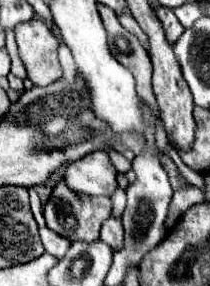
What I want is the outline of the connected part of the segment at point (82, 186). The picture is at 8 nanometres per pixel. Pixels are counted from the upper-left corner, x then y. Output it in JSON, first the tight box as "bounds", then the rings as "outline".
{"bounds":[65,150,117,196],"outline":[[[99,150],[83,156],[65,170],[65,184],[73,192],[87,196],[111,196],[117,190],[117,170],[109,160],[109,154]]]}

